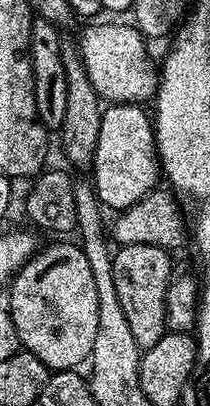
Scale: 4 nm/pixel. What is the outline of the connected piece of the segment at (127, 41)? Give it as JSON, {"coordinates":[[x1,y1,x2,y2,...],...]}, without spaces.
{"coordinates":[[90,23,86,30,82,33,82,38,77,38,76,44,80,55,83,57,84,67,87,69,88,78,92,81,92,86,95,87,96,92,101,97,101,100,106,103,146,103,153,98,154,94,158,92,158,78,159,74,156,72,156,65,150,62,150,57,146,54,146,45,148,45,147,38,143,37,133,24,127,23,127,25,94,25,98,23]]}

